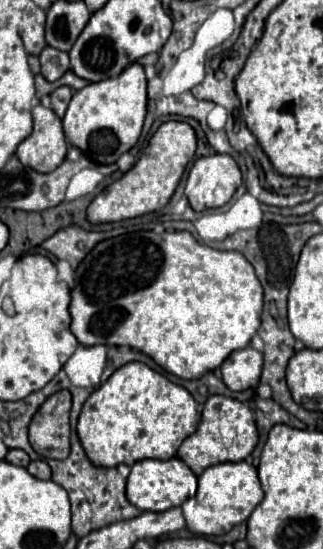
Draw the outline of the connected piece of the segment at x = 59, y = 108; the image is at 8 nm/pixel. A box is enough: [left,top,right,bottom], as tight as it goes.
[50,86,72,118]

